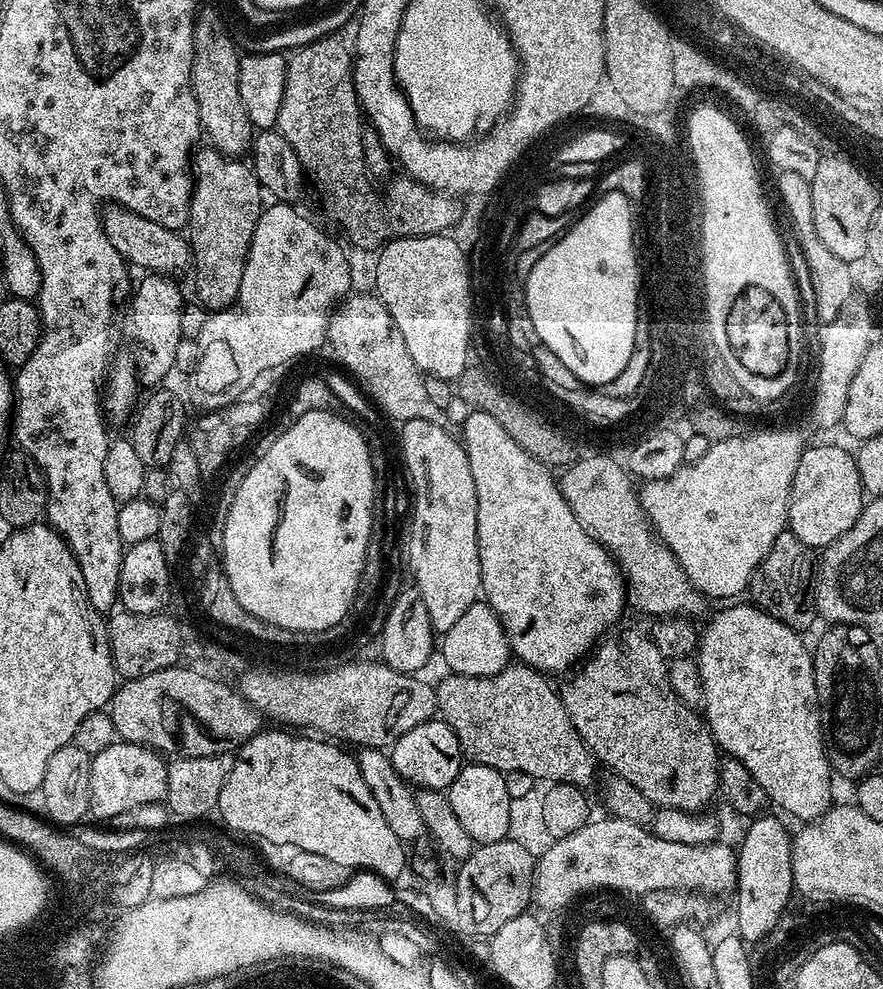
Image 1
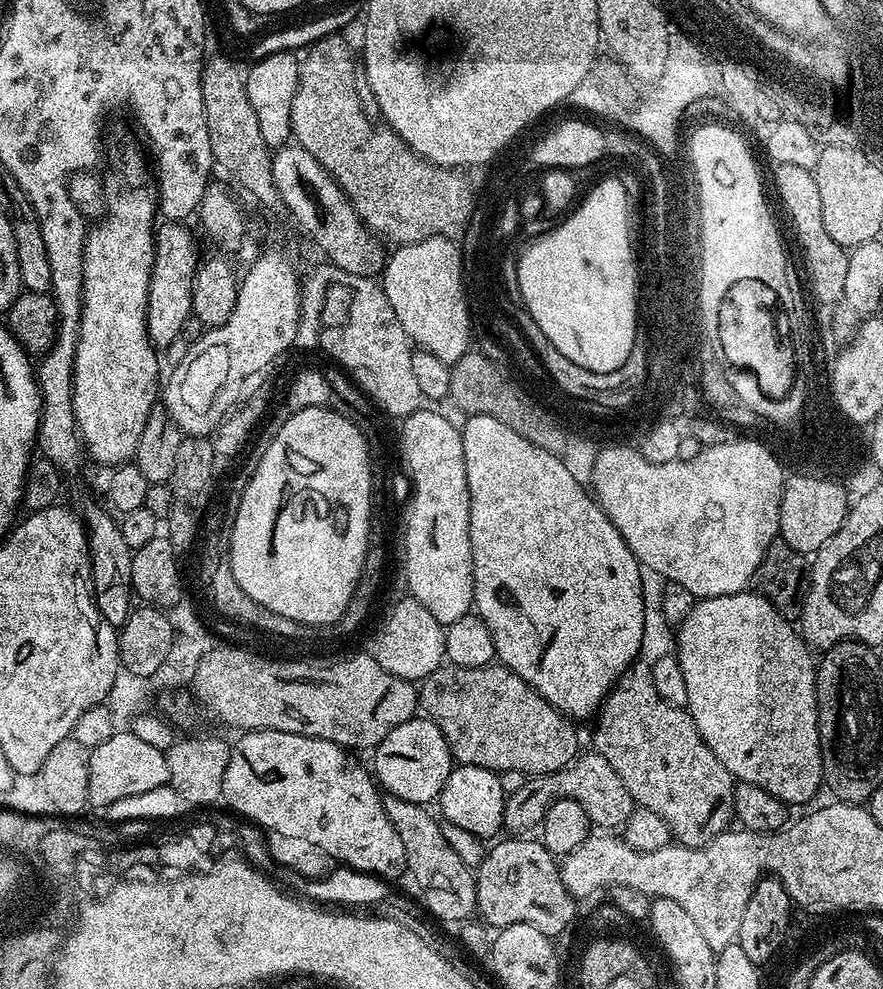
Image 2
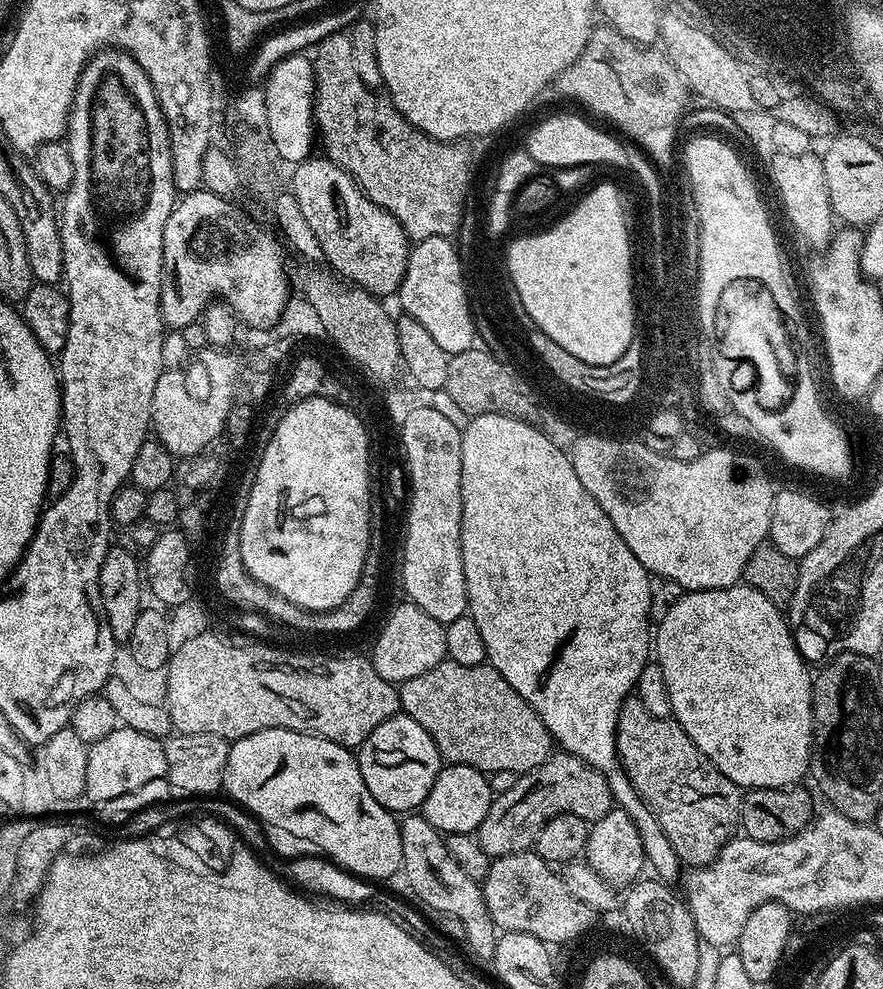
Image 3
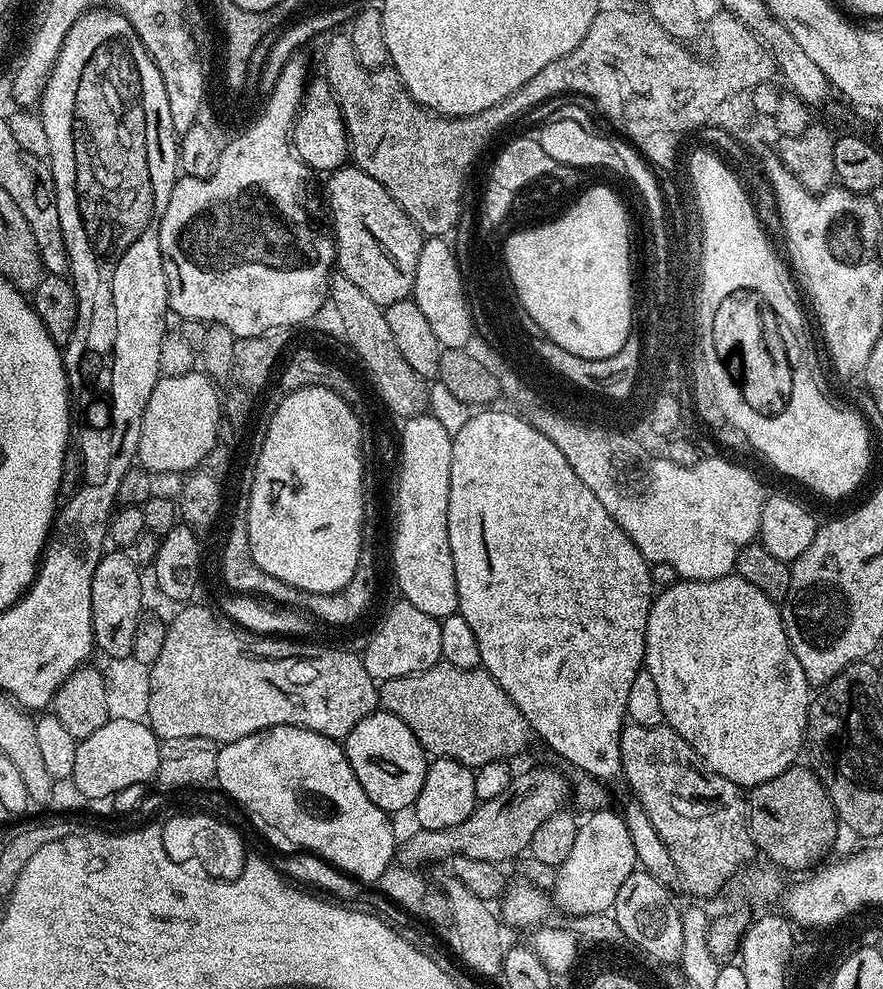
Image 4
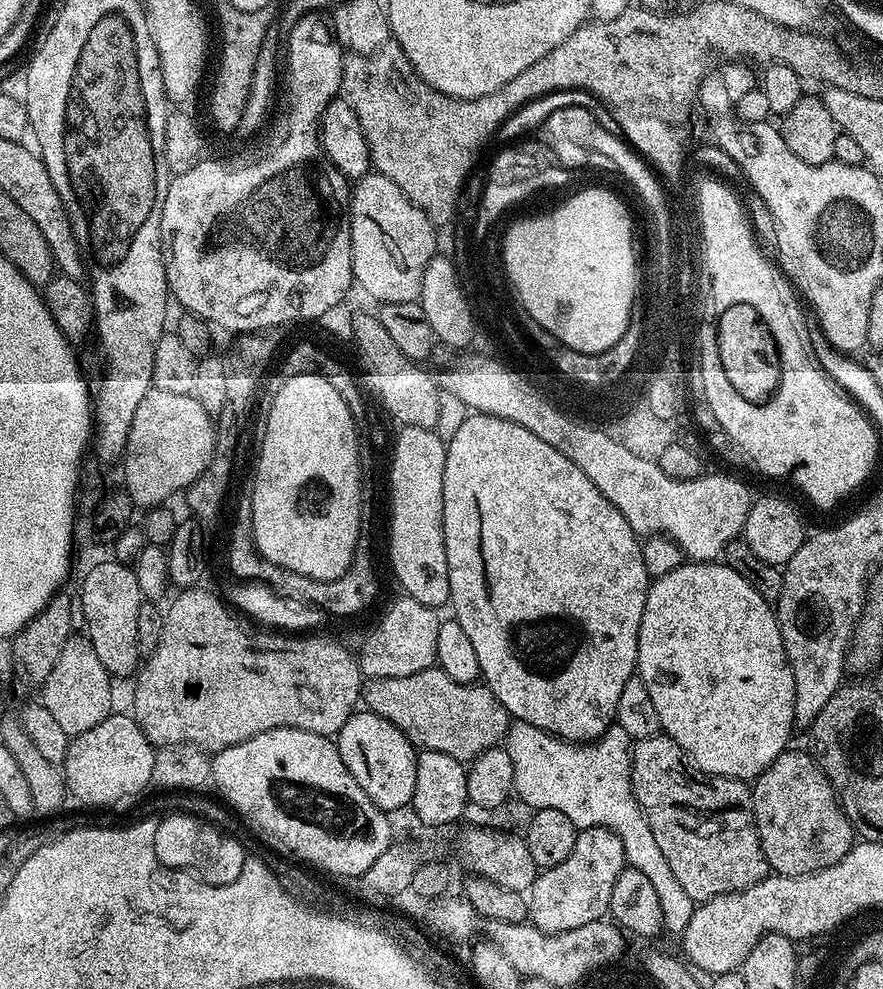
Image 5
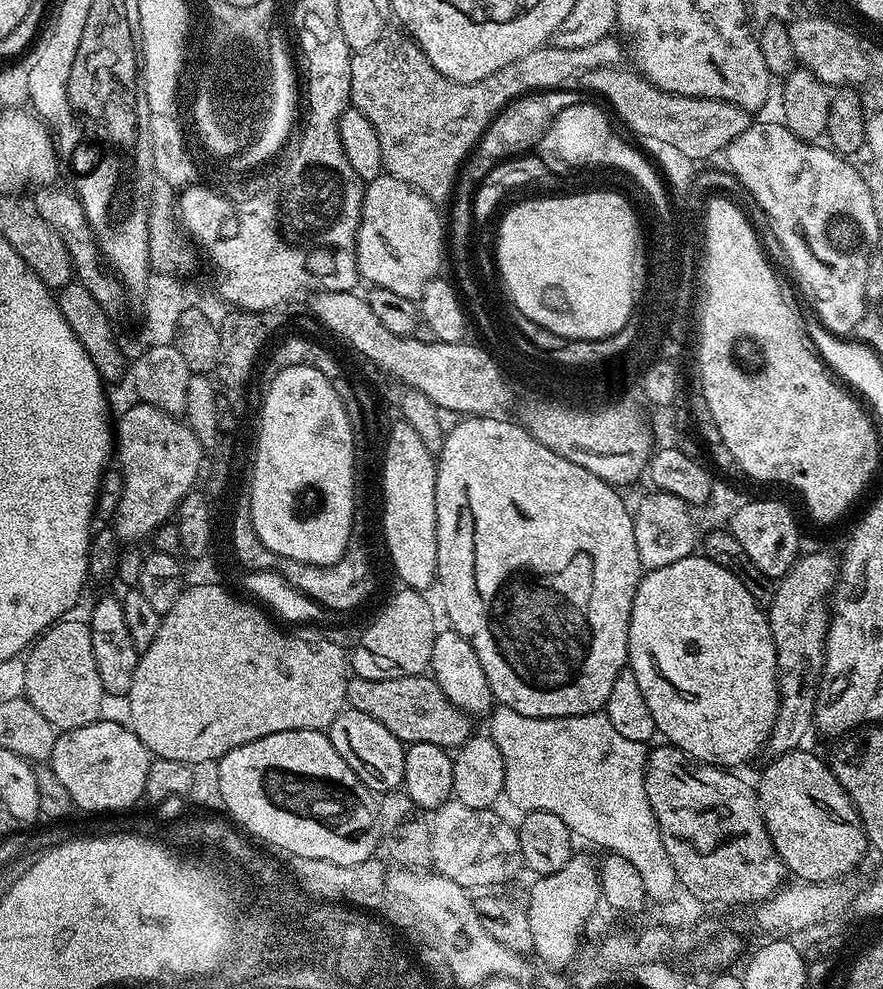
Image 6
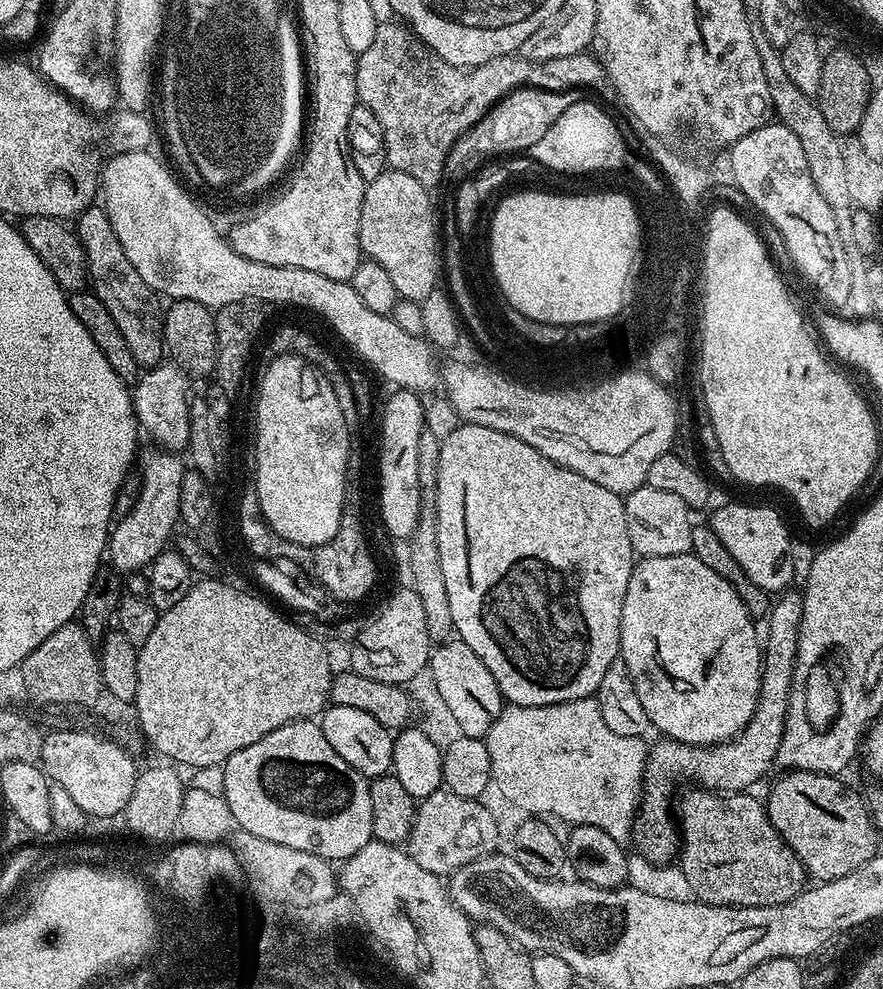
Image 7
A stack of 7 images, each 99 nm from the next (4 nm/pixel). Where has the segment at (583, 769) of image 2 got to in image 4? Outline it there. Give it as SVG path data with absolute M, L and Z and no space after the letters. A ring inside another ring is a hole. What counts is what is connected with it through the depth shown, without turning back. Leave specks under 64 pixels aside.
M532 768L521 776L520 773L513 775L510 786L506 786L498 798L477 803L466 822L458 822L458 826L450 826L446 830L416 830L405 844L403 841L399 845L399 863L416 870L424 866L420 864L428 864L431 860L448 862L454 856L478 858L491 864L512 860L519 852L529 851L538 826L542 826L550 814L565 807L567 796L569 799L570 780L568 784L567 778L556 768Z

